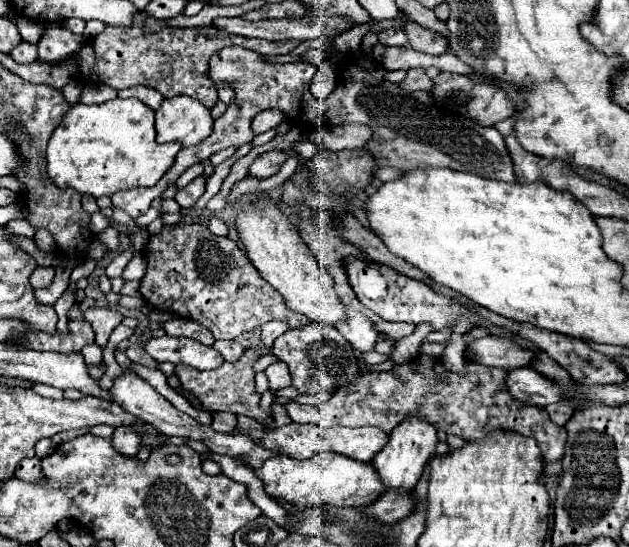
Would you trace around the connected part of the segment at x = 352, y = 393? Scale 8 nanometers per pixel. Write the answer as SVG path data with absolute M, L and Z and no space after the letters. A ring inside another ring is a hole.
M418 355L416 361L394 365L390 371L364 373L358 377L358 381L354 381L354 385L338 389L326 403L310 407L290 401L286 411L296 423L316 423L322 427L374 425L386 433L390 433L402 419L406 419L406 415L418 415L440 427L444 433L460 435L466 441L480 439L496 429L506 429L520 435L534 435L540 449L544 451L544 461L558 461L568 439L566 429L554 425L544 407L522 405L522 401L514 401L502 385L502 381L506 381L506 373L508 371L504 369L478 365L468 359L466 369L462 373L454 373L446 369L440 359Z

